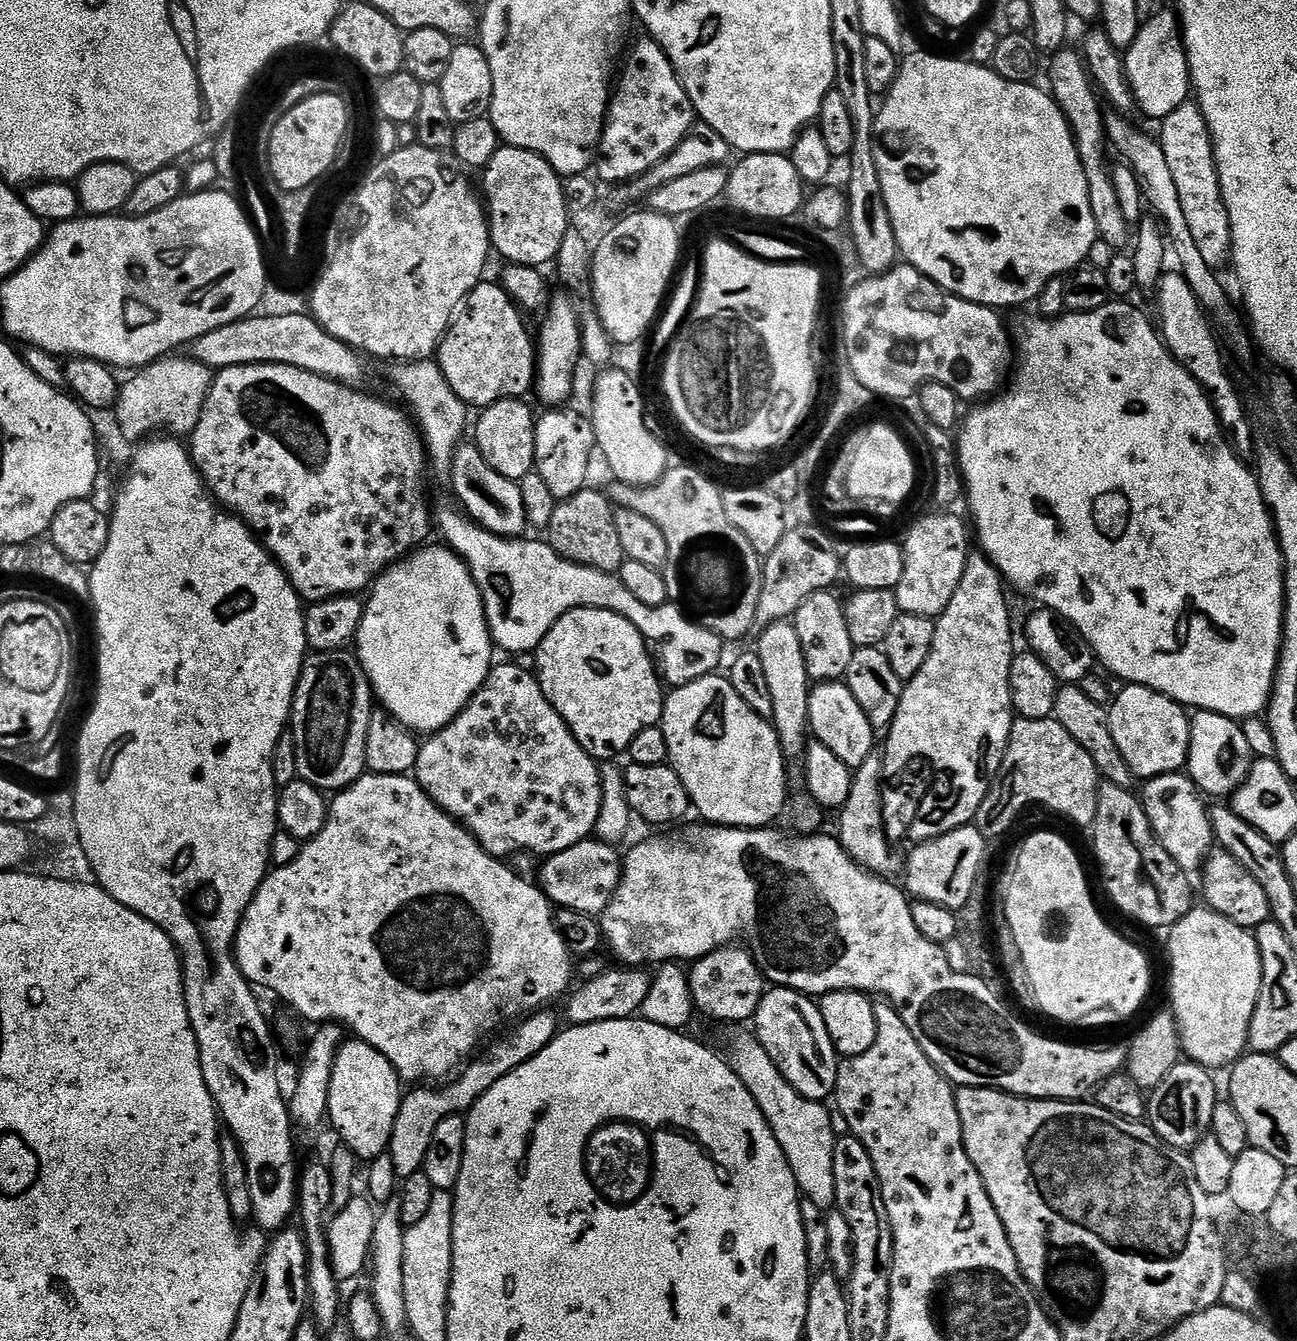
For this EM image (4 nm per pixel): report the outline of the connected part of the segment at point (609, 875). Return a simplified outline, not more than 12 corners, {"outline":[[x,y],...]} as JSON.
{"outline":[[589,838],[547,857],[539,887],[557,909],[599,917],[621,853]]}

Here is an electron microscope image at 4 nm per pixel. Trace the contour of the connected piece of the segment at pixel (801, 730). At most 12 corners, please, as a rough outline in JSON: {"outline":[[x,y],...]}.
{"outline":[[778,620],[754,645],[774,702],[785,761],[810,743],[812,688],[795,623]]}

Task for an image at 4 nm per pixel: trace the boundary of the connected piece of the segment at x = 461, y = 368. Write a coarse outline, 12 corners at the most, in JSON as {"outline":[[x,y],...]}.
{"outline":[[499,283],[477,284],[438,345],[483,410],[524,398],[534,340]]}

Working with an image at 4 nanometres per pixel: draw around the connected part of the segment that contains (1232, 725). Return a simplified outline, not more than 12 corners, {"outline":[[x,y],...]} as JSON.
{"outline":[[1193,711],[1186,775],[1231,797],[1254,755],[1237,721]]}

